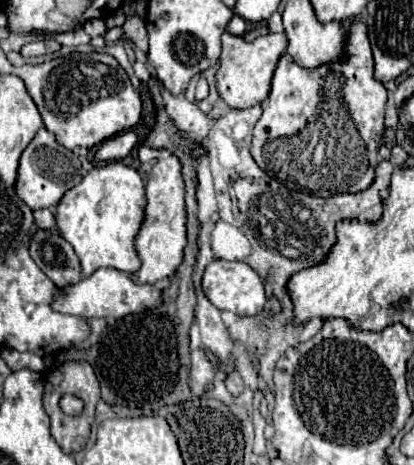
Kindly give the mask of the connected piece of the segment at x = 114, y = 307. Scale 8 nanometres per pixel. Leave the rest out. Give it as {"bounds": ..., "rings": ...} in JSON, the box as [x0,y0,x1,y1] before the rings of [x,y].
{"bounds":[54,269,162,319],"rings":[[[98,269],[94,275],[78,281],[76,285],[70,285],[62,289],[64,293],[56,297],[54,309],[68,315],[78,315],[84,319],[90,317],[126,317],[130,313],[142,313],[146,309],[154,309],[162,305],[162,291],[156,289],[152,283],[136,283],[130,273],[118,271],[118,269]]]}

